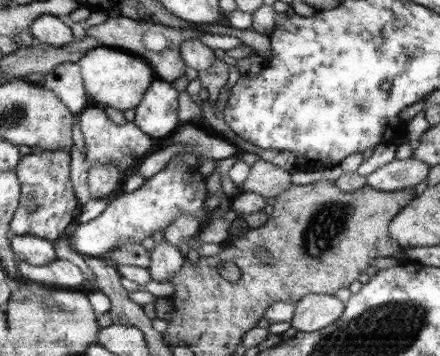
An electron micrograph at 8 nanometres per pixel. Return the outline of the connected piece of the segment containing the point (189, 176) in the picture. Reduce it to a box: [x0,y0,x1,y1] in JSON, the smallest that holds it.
[70,158,212,258]

